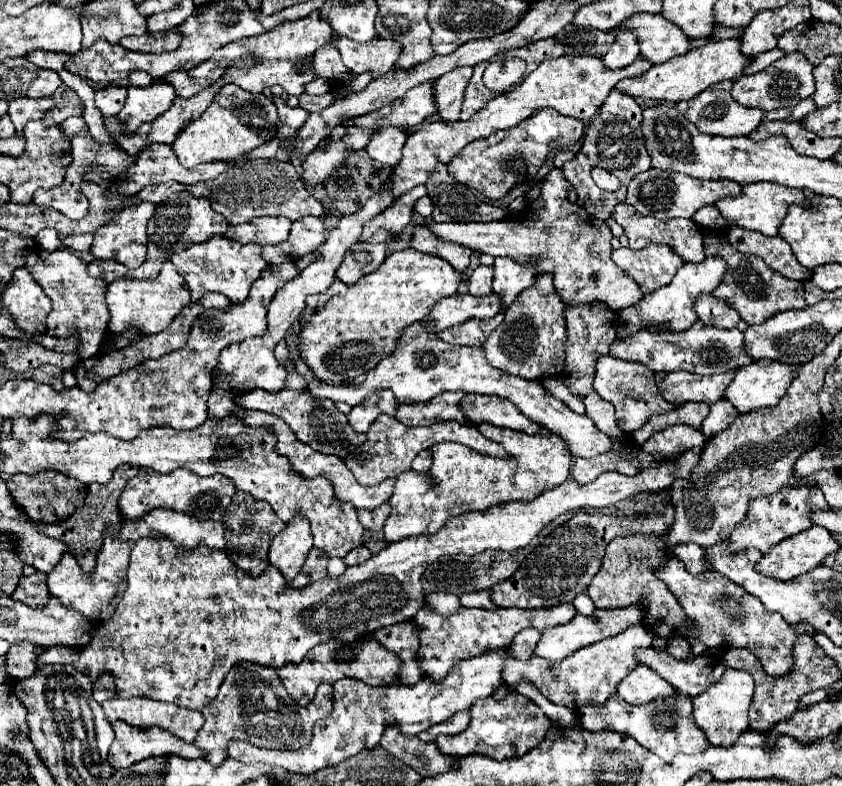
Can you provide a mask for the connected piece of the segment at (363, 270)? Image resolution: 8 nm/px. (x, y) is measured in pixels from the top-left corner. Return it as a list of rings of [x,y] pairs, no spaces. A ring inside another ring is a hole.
[[[355,243],[351,251],[347,251],[343,263],[339,265],[335,277],[345,285],[357,283],[363,275],[375,271],[383,259],[387,257],[385,245],[369,245],[369,243]]]

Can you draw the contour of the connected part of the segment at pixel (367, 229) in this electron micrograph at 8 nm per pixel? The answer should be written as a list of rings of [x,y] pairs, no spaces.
[[[417,185],[411,191],[403,193],[401,197],[395,199],[395,203],[391,207],[387,207],[383,213],[379,213],[375,219],[371,219],[369,223],[365,223],[363,227],[363,235],[371,235],[373,231],[379,229],[387,229],[387,231],[403,231],[409,223],[411,223],[411,215],[413,215],[413,205],[419,197],[427,195],[425,185]]]

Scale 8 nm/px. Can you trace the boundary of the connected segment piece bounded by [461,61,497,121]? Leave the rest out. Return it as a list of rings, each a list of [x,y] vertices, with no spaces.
[[[481,61],[479,65],[475,65],[473,69],[473,77],[469,79],[467,87],[465,87],[465,99],[463,99],[463,111],[461,111],[461,121],[467,121],[473,113],[477,113],[479,109],[483,109],[497,93],[491,95],[491,89],[487,89],[481,81],[483,77],[483,71],[485,67],[489,65],[491,61]]]

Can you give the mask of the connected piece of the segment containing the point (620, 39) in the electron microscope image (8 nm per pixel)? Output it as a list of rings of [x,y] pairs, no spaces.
[[[621,31],[615,39],[615,43],[609,47],[607,55],[603,57],[603,63],[609,69],[621,69],[629,63],[633,63],[633,59],[639,57],[639,43],[637,37],[631,31]]]

